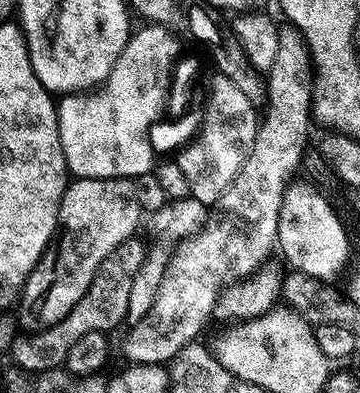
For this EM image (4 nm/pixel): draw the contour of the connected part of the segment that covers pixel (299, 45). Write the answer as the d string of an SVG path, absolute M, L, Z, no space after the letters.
M285 24L279 30L279 48L275 52L275 64L267 72L267 101L263 113L257 123L255 144L243 164L243 168L235 176L235 180L223 192L223 196L215 203L215 209L210 213L204 226L177 245L169 267L165 270L165 279L155 296L153 310L142 322L132 327L133 331L125 338L125 354L130 363L155 364L160 366L172 362L173 357L180 352L188 342L198 341L205 317L218 305L223 294L223 287L230 281L229 273L234 270L238 279L244 280L254 274L266 261L269 249L274 249L279 228L280 206L283 204L284 192L290 186L292 175L305 154L305 140L309 134L309 118L311 122L311 107L315 98L309 95L309 86L305 83L305 65L309 66L309 46L301 31L292 24Z

